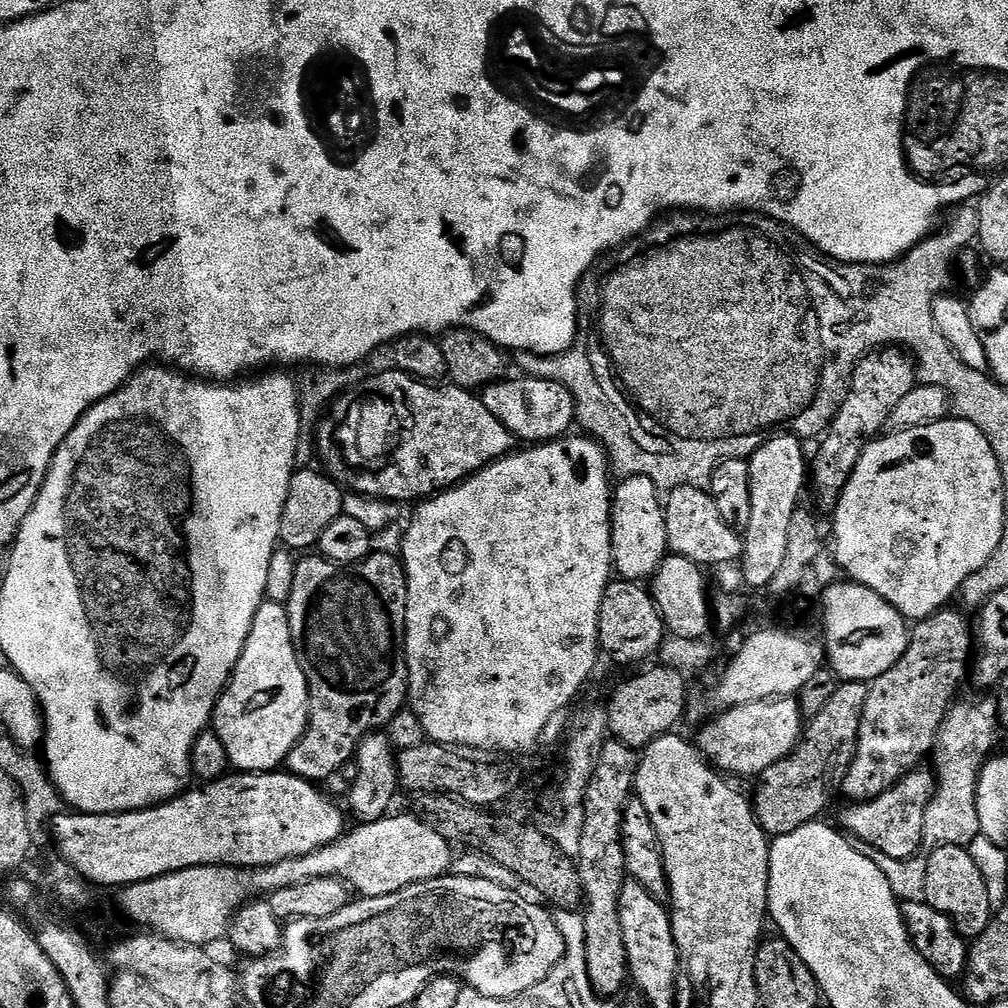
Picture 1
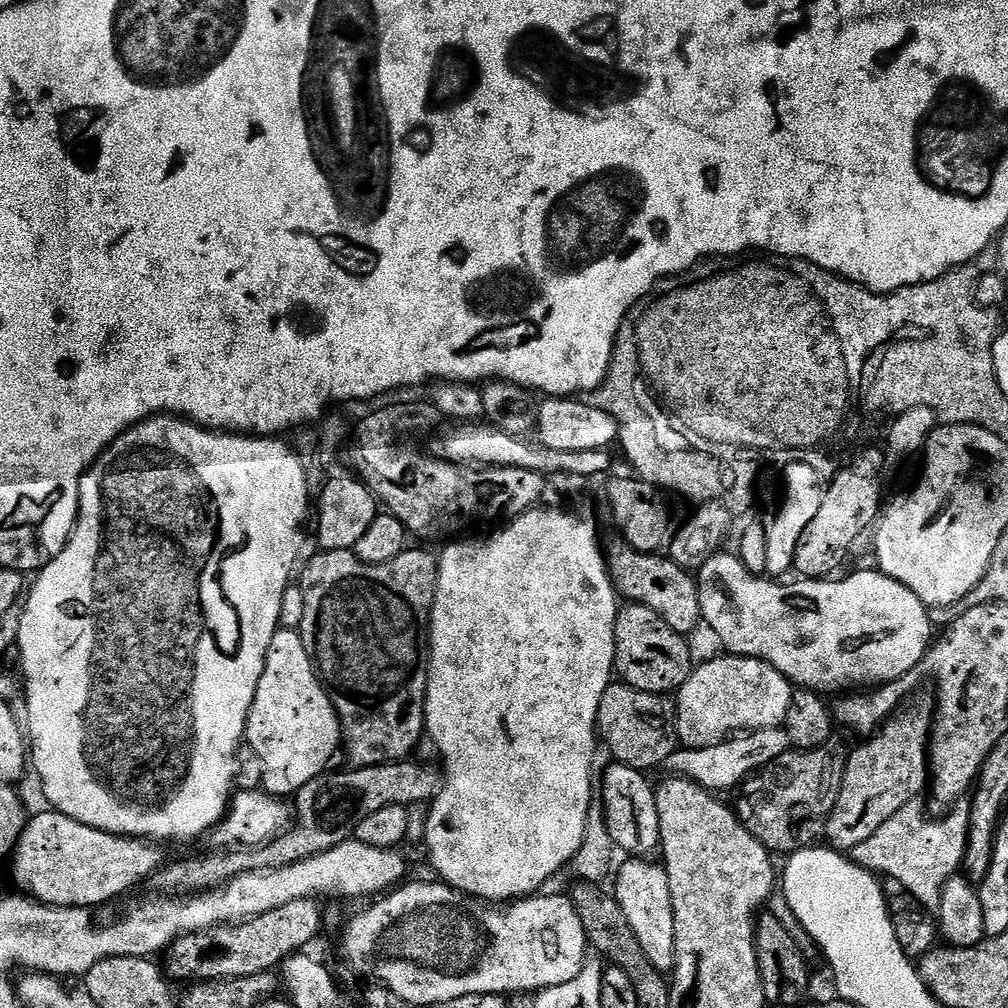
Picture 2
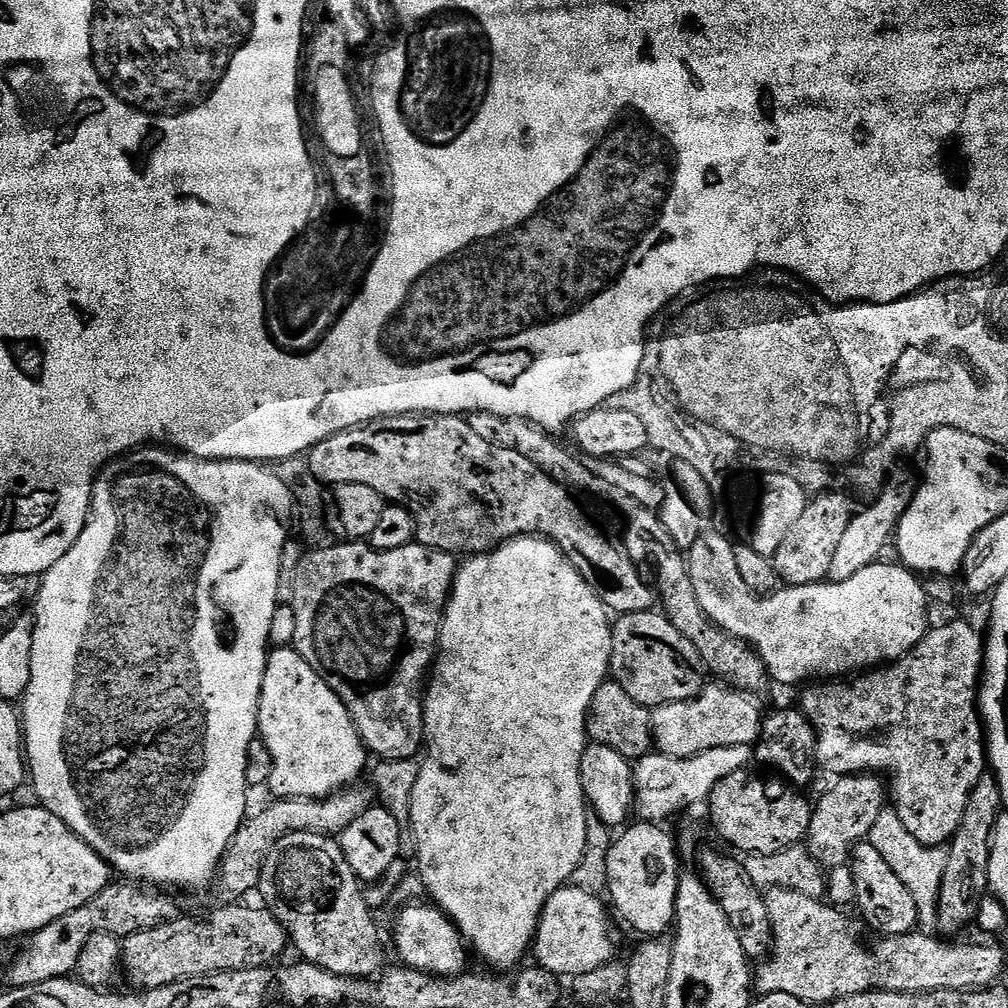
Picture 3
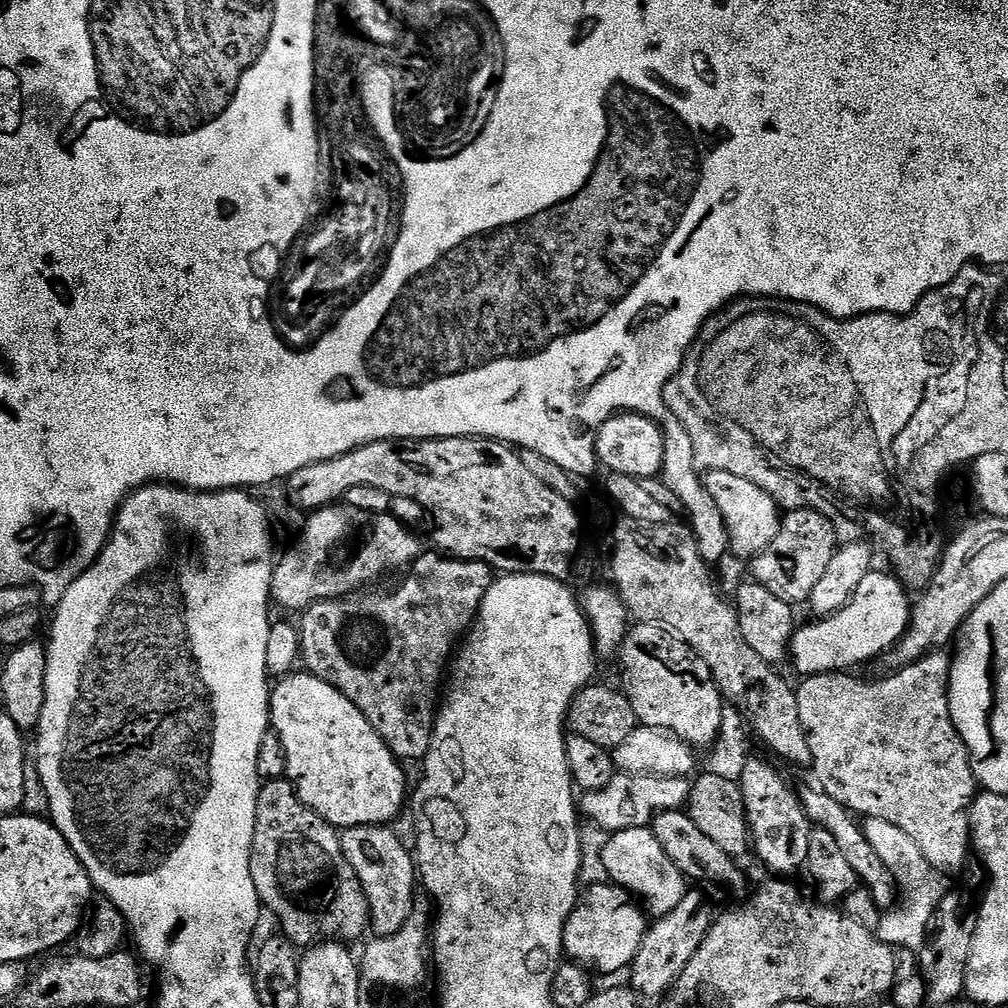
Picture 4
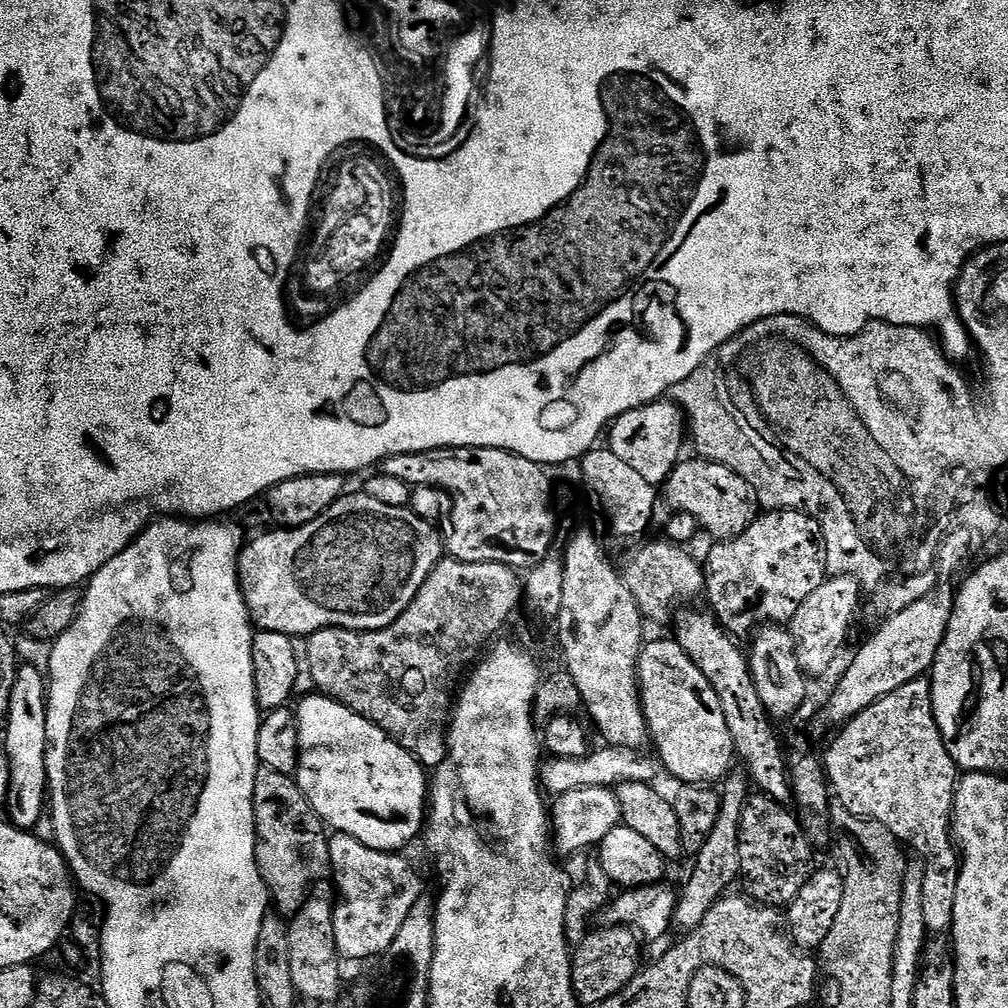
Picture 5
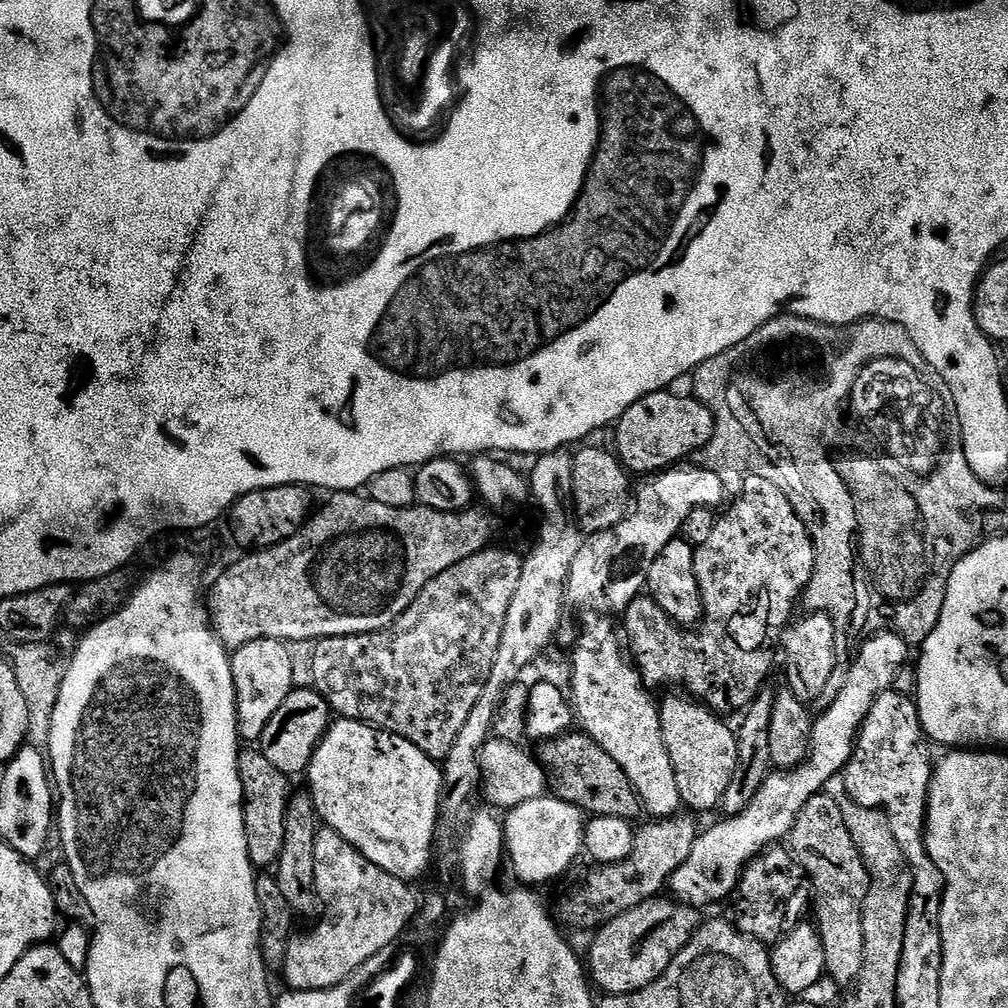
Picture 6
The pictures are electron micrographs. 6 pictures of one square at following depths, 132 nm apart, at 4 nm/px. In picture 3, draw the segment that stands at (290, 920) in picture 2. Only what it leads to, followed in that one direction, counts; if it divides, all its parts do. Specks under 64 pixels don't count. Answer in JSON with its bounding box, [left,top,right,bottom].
[123,907,289,990]

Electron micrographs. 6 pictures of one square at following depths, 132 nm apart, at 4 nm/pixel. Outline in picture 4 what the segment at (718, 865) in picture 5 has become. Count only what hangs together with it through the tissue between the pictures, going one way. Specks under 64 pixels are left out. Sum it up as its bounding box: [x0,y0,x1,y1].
[630,891,713,998]

